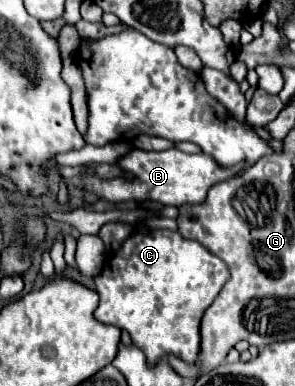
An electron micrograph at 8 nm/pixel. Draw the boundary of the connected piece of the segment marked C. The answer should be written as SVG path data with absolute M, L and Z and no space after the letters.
M151 230L149 234L135 232L125 240L125 244L115 256L109 256L105 260L101 274L95 276L97 292L101 298L95 310L95 318L105 324L115 324L117 328L127 330L133 342L145 352L149 364L155 364L157 360L165 358L167 352L173 352L193 364L199 354L201 316L205 308L211 306L227 278L229 270L225 268L225 264L195 240L189 242L171 230Z

